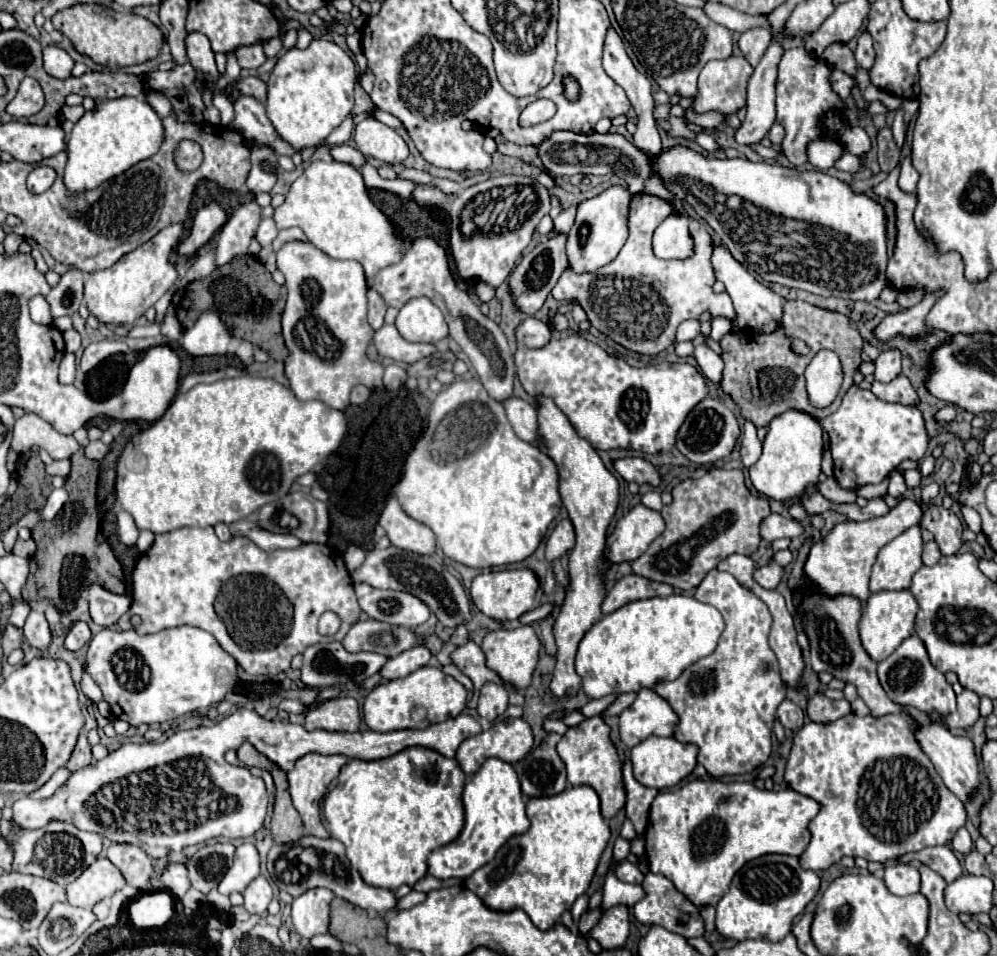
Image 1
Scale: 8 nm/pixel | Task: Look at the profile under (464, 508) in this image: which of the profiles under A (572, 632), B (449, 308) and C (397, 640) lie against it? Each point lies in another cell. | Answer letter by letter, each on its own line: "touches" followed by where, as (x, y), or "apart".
A: touches (556, 467)
B: touches (486, 389)
C: apart

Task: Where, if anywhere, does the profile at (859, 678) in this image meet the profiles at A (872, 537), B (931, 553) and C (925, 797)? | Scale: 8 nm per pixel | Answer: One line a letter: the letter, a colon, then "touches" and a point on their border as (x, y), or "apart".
A: touches (824, 592)
B: apart
C: touches (886, 714)

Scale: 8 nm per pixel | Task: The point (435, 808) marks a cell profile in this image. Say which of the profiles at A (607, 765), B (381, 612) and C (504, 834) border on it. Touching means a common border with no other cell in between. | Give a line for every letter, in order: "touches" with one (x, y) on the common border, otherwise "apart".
A: apart
B: apart
C: touches (457, 835)

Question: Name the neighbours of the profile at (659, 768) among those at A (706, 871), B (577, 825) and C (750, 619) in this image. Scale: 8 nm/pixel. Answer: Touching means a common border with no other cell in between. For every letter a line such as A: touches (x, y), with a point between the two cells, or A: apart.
A: touches (668, 788)
B: apart
C: touches (689, 742)

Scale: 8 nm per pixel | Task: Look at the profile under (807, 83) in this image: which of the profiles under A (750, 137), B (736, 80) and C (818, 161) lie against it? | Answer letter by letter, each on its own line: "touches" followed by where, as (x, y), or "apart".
A: touches (774, 86)
B: apart
C: touches (808, 146)

